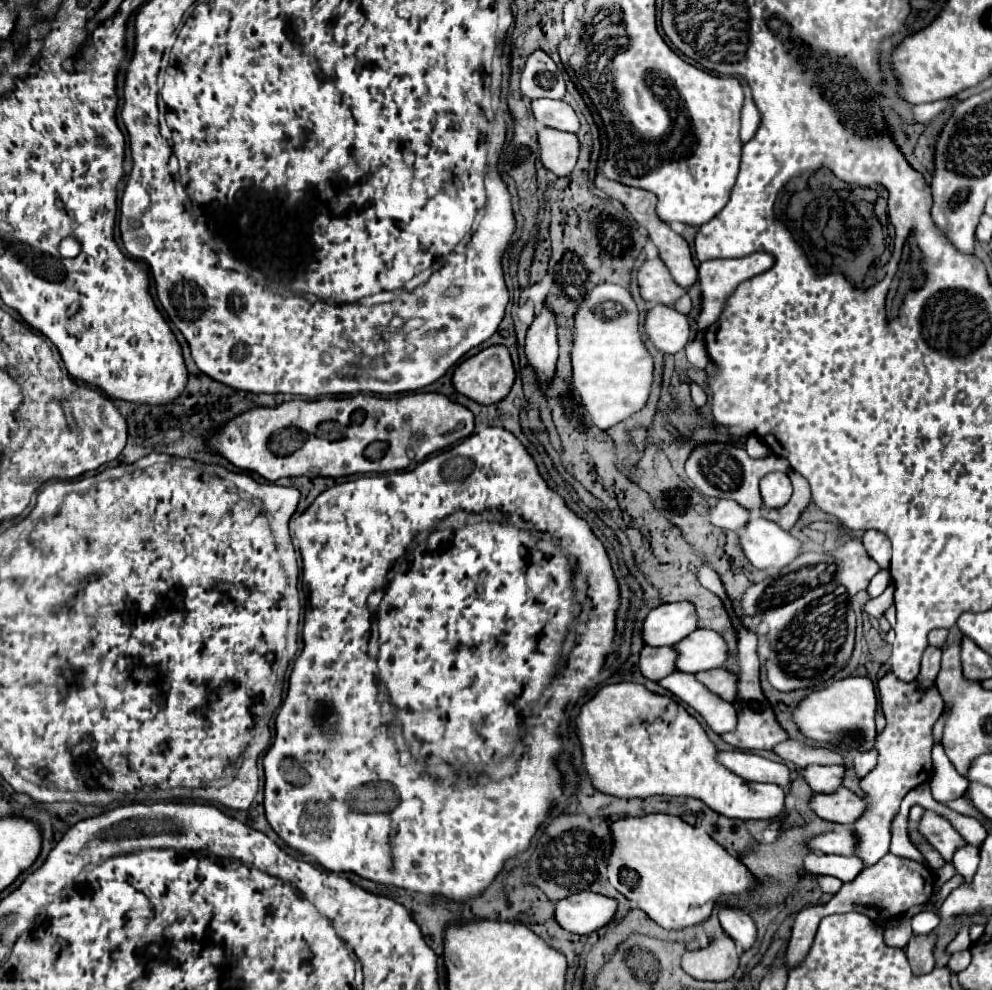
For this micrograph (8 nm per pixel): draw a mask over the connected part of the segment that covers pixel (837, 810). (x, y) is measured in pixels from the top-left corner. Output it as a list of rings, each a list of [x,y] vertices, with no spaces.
[[[839,786],[833,794],[813,792],[809,806],[819,818],[827,822],[853,824],[861,816],[861,810],[865,808],[865,800],[853,794],[851,790],[847,790],[845,786]]]

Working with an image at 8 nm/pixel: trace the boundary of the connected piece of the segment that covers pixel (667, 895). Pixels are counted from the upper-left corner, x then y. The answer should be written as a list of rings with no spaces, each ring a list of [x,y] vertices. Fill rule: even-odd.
[[[647,814],[641,818],[623,818],[611,826],[613,850],[607,862],[607,876],[615,890],[635,902],[651,920],[663,928],[685,928],[711,916],[713,904],[721,894],[741,894],[759,882],[751,872],[731,856],[713,838],[677,816]],[[623,868],[639,874],[639,884],[627,888],[619,880]]]

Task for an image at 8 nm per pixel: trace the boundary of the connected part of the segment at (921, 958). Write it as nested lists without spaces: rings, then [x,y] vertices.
[[[929,932],[923,936],[917,936],[917,934],[911,936],[905,950],[907,950],[907,958],[909,958],[909,964],[911,964],[915,974],[927,974],[933,970],[933,966],[935,966],[935,958],[933,958],[935,942],[937,942],[935,932]]]

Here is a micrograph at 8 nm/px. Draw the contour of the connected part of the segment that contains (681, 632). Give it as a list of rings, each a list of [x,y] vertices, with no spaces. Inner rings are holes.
[[[689,602],[659,604],[643,620],[641,638],[647,646],[675,646],[695,628],[697,614]]]

